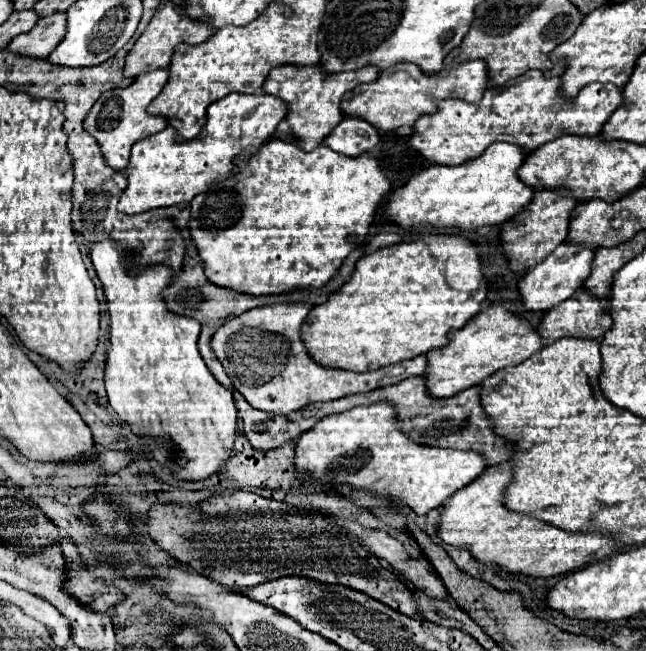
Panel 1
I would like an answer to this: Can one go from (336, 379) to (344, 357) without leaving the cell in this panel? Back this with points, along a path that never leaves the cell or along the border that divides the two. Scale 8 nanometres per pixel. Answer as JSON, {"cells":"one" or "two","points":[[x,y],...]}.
{"cells":"two","points":[[307,318],[301,326],[301,336],[315,362],[319,362],[323,366],[353,372],[366,372],[378,370],[379,368],[399,362]]}

